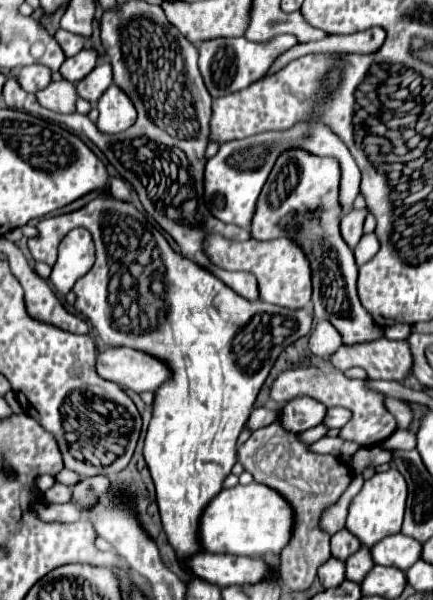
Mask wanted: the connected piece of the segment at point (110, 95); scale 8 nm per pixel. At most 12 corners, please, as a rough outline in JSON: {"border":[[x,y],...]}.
{"border":[[114,84],[98,100],[96,126],[124,132],[136,122],[132,102]]}

